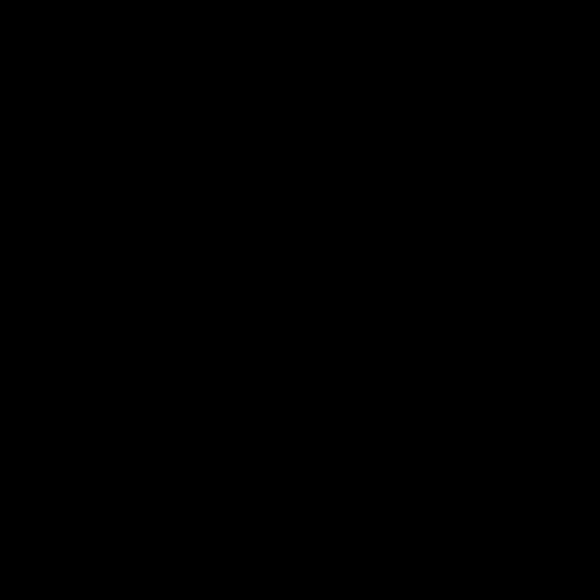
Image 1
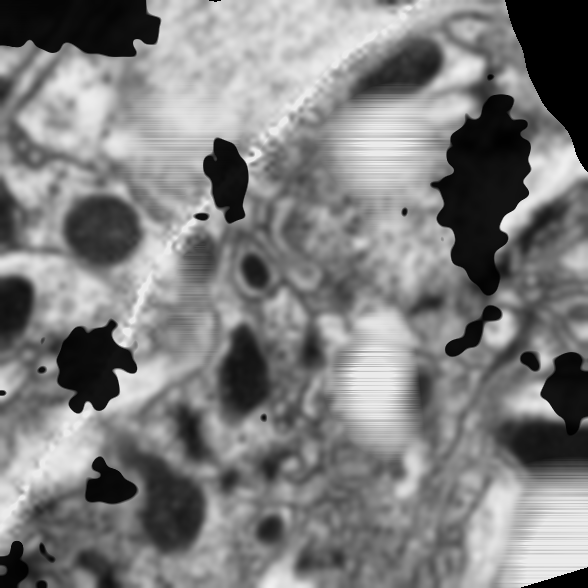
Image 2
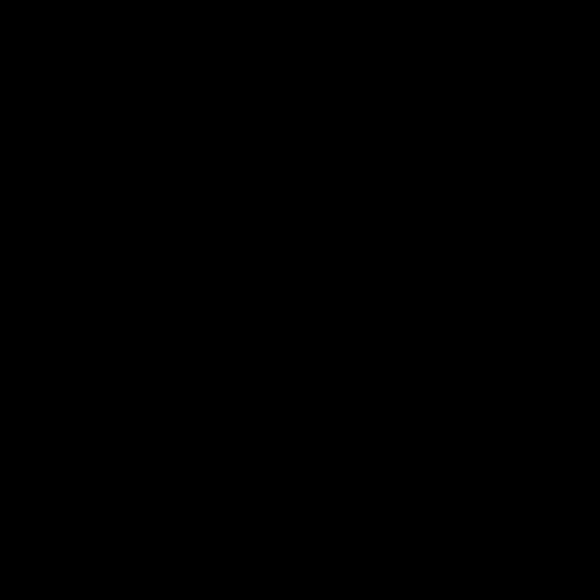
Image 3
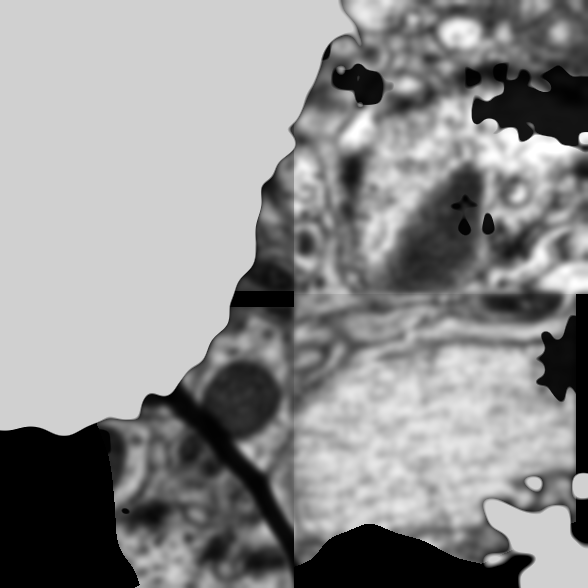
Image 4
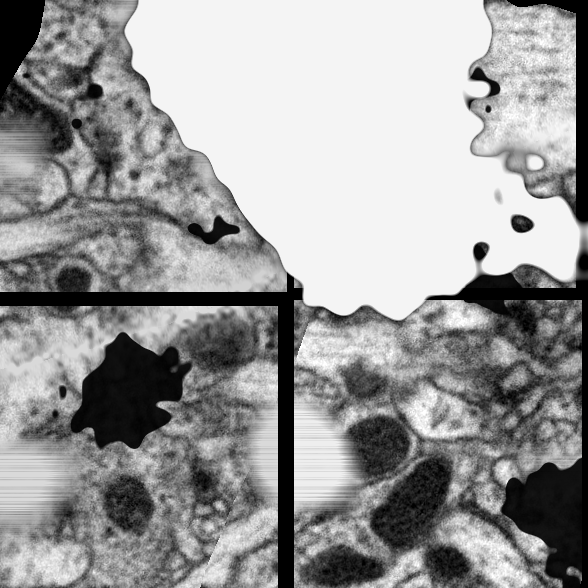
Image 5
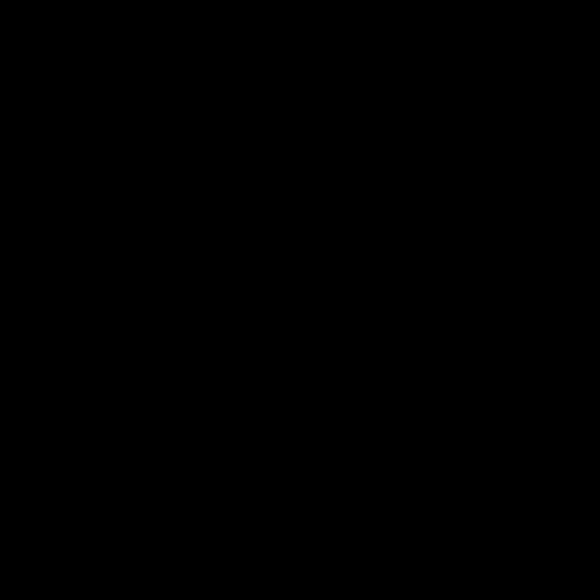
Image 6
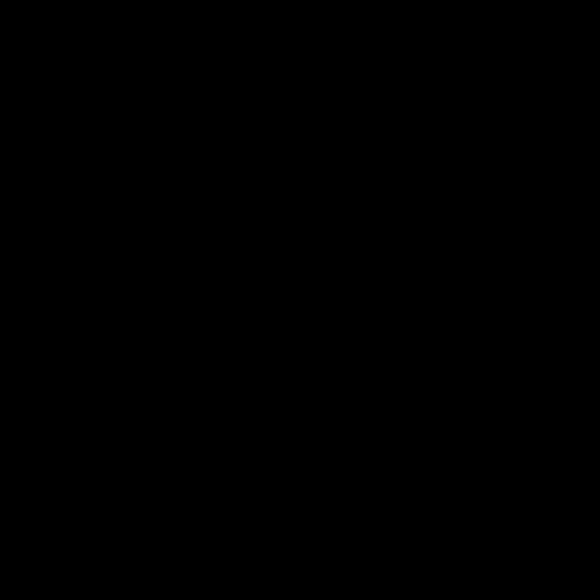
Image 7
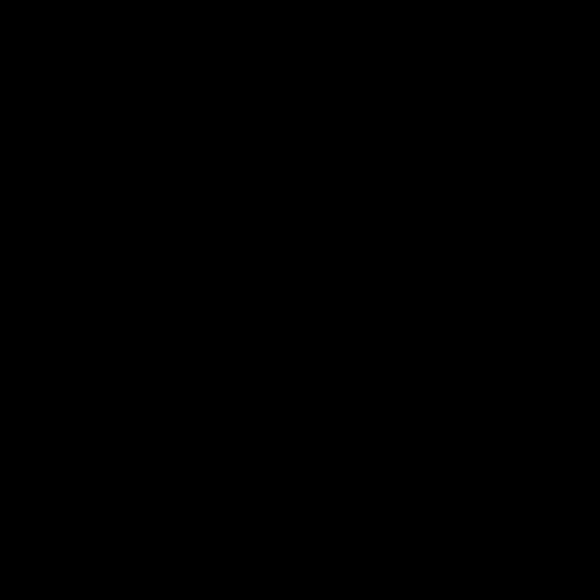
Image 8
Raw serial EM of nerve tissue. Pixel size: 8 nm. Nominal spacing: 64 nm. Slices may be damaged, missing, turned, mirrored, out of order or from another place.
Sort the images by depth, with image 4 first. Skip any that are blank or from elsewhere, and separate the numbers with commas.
4, 2, 5

